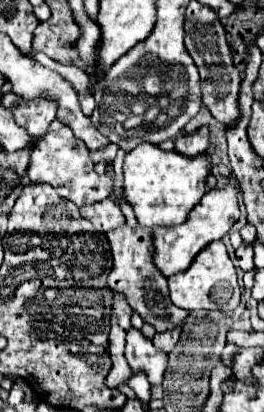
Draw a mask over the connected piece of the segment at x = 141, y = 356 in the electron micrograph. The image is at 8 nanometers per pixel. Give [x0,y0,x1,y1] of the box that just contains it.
[125,328,167,386]

